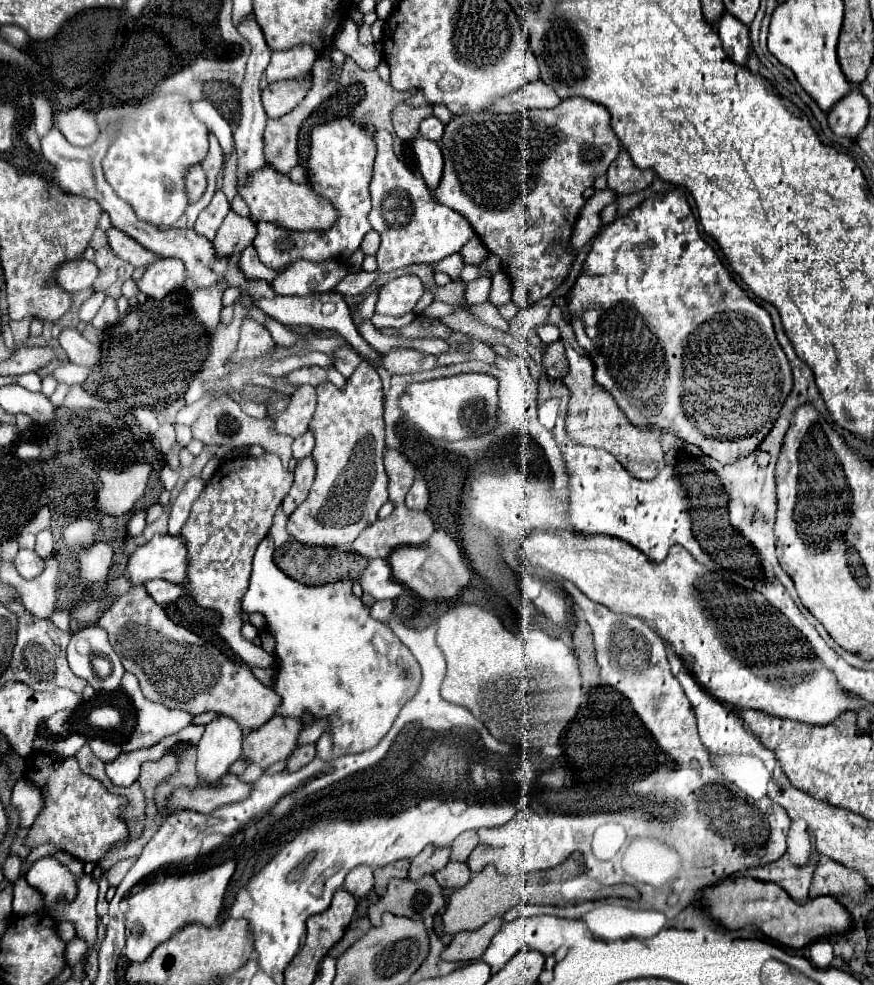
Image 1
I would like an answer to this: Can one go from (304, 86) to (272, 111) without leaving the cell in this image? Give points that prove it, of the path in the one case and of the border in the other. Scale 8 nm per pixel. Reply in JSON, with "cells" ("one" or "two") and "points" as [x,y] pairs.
{"cells":"one","points":[[288,100]]}

